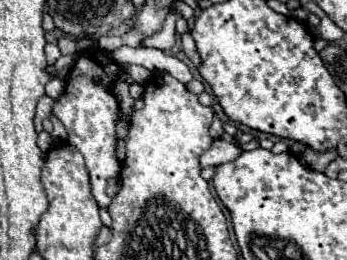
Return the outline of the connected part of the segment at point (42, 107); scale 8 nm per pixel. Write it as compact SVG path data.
M44 95L40 101L38 101L38 107L36 107L36 117L34 117L34 123L36 123L36 131L40 133L42 131L42 119L48 117L52 113L52 97Z

